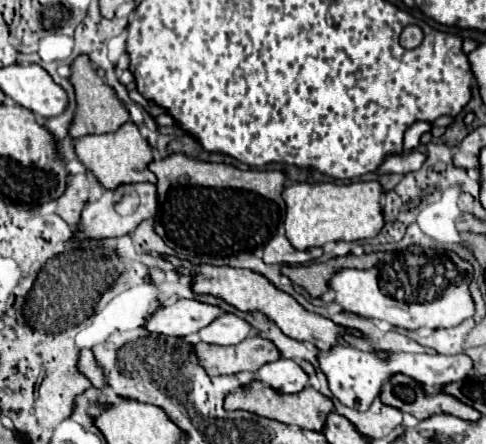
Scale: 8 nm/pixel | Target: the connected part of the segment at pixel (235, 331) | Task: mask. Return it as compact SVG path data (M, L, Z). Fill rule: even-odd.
M221 314L217 320L213 320L213 324L201 328L197 334L201 342L227 346L227 344L239 344L249 334L253 334L253 330L245 320L237 318L235 314Z

